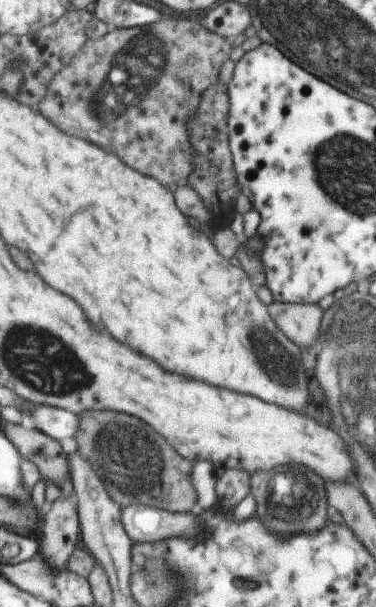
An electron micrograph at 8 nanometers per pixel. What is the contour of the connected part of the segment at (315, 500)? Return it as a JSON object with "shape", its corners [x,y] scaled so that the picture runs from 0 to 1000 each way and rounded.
{"shape":[[[777,766],[771,769],[750,769],[745,774],[729,776],[686,776],[665,781],[662,814],[678,825],[676,848],[689,858],[697,858],[699,868],[721,878],[731,878],[747,888],[763,888],[777,881],[811,881],[811,878],[843,878],[854,875],[872,860],[870,845],[870,792],[859,792],[856,786],[843,786],[816,769],[806,766]]]}

